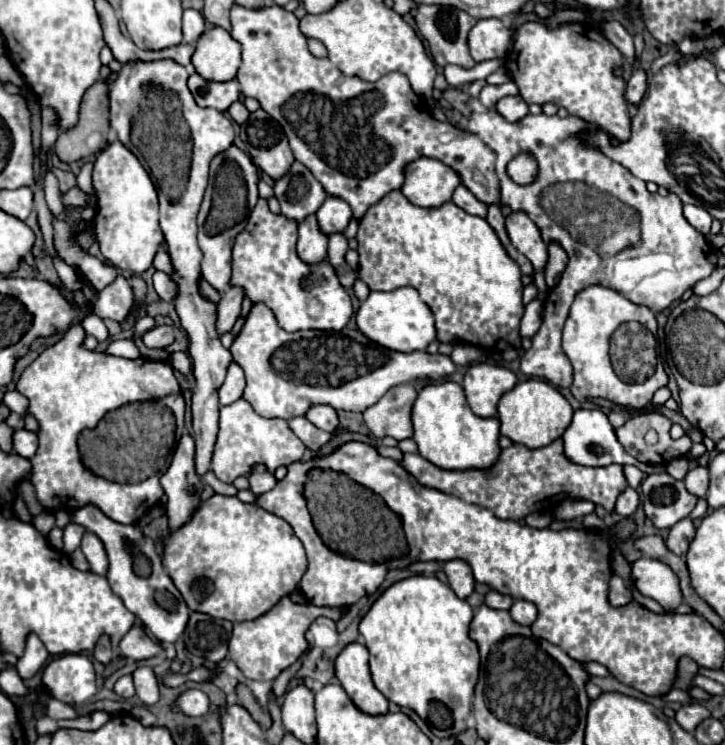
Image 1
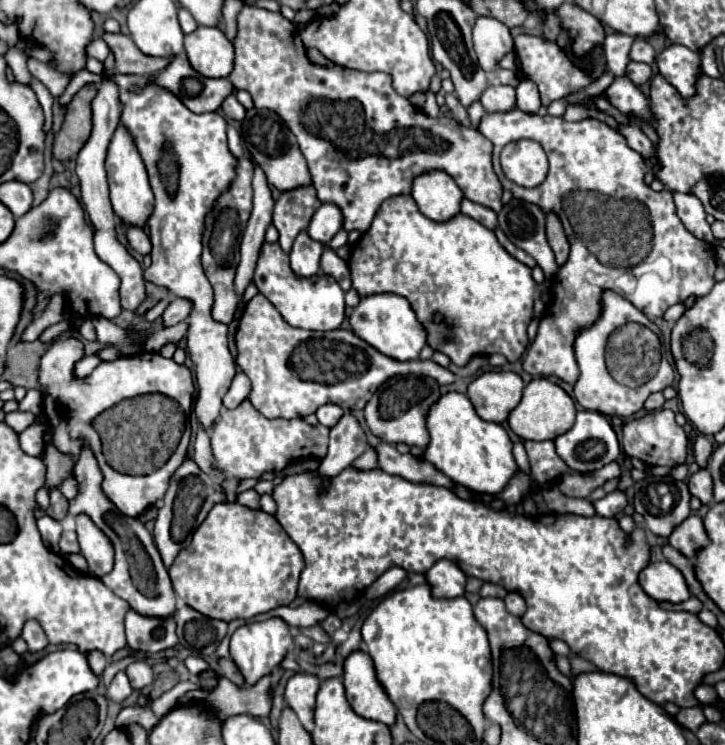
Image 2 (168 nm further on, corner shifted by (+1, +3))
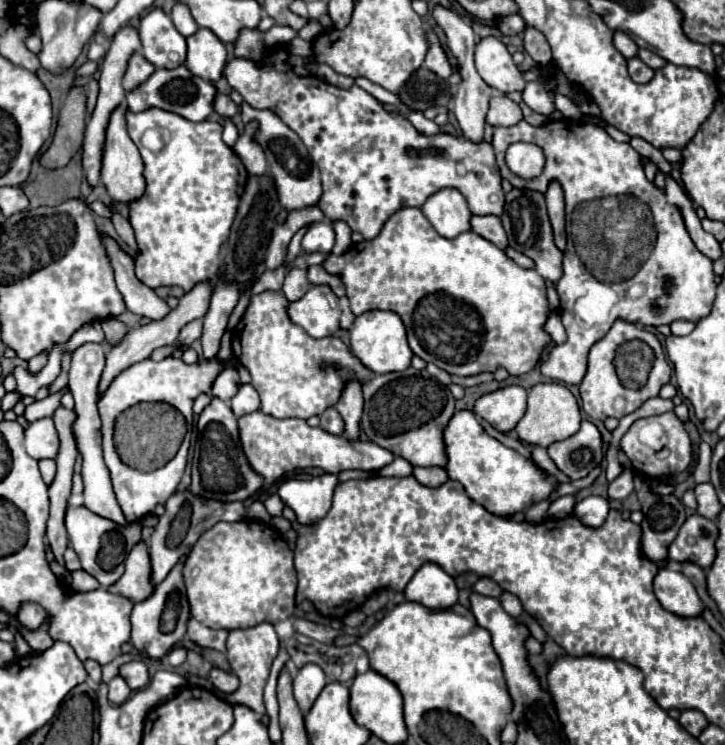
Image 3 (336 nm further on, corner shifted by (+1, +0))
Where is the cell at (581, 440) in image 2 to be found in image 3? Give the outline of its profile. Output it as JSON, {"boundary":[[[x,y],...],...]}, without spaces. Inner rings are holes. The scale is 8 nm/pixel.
{"boundary":[[[584,420],[582,428],[562,440],[548,446],[548,456],[554,464],[572,480],[588,476],[594,468],[598,468],[604,460],[604,440],[592,422]]]}

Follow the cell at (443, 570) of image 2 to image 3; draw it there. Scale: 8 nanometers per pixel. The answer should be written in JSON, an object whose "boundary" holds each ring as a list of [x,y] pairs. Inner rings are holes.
{"boundary":[[[424,564],[406,586],[406,600],[422,602],[430,610],[444,610],[458,602],[458,588],[438,564]]]}

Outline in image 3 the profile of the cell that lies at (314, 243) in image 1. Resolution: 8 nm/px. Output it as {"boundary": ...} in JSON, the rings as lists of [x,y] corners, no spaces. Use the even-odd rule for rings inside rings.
{"boundary":[[[292,266],[286,274],[286,280],[284,280],[284,286],[282,286],[282,292],[284,296],[292,302],[292,300],[298,300],[302,298],[302,294],[306,294],[306,290],[310,288],[310,282],[306,278],[306,268],[298,268],[298,266]]]}

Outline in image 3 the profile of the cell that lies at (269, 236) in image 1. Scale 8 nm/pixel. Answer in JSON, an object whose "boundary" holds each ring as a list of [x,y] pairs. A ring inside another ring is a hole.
{"boundary":[[[314,284],[296,302],[288,304],[288,316],[312,338],[332,336],[340,328],[338,296],[326,284]]]}

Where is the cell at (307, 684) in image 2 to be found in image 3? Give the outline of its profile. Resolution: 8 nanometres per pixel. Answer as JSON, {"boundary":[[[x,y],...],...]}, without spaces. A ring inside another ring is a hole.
{"boundary":[[[310,664],[300,668],[294,678],[294,698],[298,702],[298,708],[302,712],[308,712],[324,686],[326,686],[326,676],[322,674],[320,666]]]}

